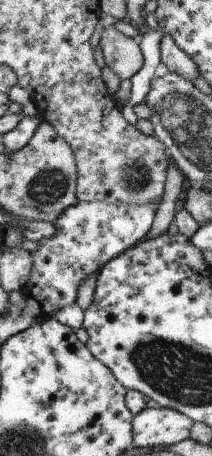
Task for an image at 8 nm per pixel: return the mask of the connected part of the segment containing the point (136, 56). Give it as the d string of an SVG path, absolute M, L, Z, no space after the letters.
M113 25L101 32L99 46L103 51L106 66L119 76L121 81L131 79L144 66L139 45L138 39L121 34Z

